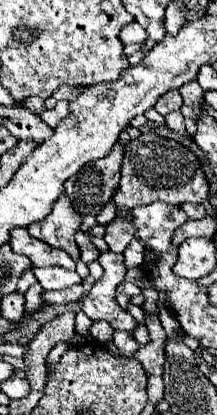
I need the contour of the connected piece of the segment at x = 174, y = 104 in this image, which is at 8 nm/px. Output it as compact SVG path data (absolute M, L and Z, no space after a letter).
M173 90L173 92L167 92L165 96L161 96L161 100L157 100L157 104L153 106L159 114L167 114L167 112L173 112L173 110L179 110L183 106L183 100L181 100L181 94L179 90Z

